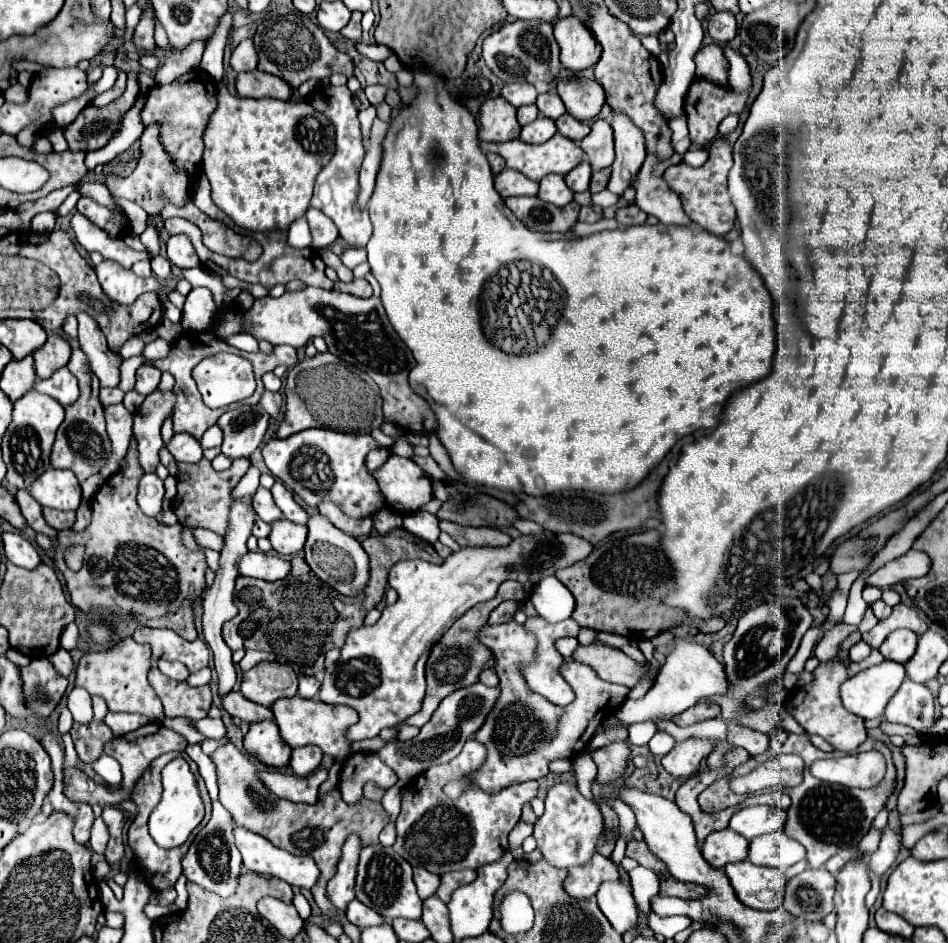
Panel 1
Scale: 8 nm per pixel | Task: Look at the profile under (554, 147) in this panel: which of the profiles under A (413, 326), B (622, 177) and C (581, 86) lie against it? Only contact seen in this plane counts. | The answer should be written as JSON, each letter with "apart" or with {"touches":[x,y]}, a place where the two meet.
{"A":{"touches":[480,148]},"B":"apart","C":"apart"}

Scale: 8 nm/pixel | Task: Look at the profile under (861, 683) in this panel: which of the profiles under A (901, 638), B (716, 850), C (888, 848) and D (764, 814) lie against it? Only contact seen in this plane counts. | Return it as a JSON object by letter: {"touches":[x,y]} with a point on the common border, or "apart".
{"A":{"touches":[895,661]},"B":"apart","C":"apart","D":"apart"}

